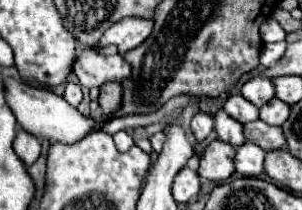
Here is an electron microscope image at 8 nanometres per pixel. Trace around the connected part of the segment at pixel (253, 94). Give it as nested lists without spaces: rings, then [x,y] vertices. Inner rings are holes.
[[[254,76],[252,80],[248,80],[242,86],[242,96],[246,100],[250,100],[254,106],[264,106],[268,100],[272,100],[276,96],[276,90],[272,86],[272,82],[264,76]]]

